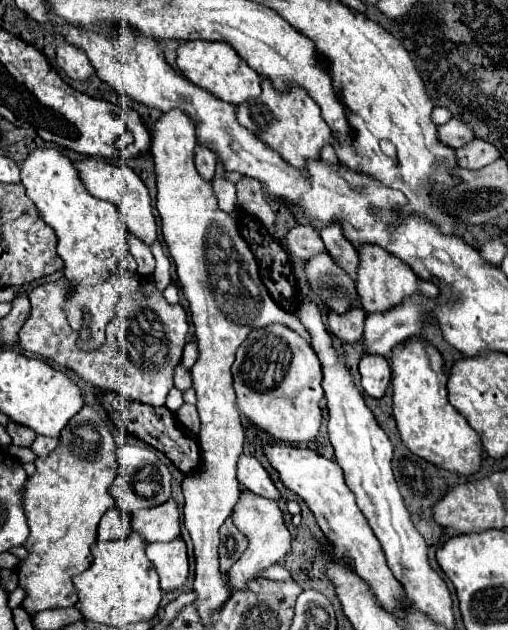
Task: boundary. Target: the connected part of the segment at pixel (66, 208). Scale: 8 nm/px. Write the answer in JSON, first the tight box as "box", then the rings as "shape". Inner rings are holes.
{"box":[21,148,127,350],"shape":[[[41,148],[33,150],[27,160],[21,166],[21,184],[25,188],[25,194],[35,202],[35,206],[41,212],[41,218],[55,230],[59,242],[57,242],[57,254],[63,258],[63,276],[71,286],[71,298],[67,298],[63,310],[67,314],[67,322],[75,332],[89,330],[89,340],[83,340],[81,346],[85,350],[95,350],[101,348],[105,342],[105,326],[109,324],[111,318],[115,318],[115,306],[119,302],[119,294],[113,290],[113,284],[117,280],[117,264],[123,260],[127,254],[127,228],[123,218],[119,218],[119,210],[105,200],[99,200],[91,196],[85,186],[81,184],[73,162],[57,152],[55,148]],[[83,310],[89,310],[89,320],[83,318]]]}

